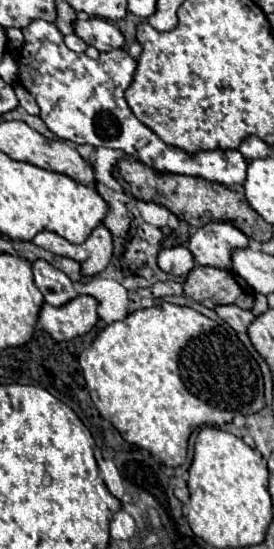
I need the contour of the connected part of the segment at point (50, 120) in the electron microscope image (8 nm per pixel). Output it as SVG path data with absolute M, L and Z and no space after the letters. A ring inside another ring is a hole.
M34 20L22 32L24 48L20 54L20 82L36 98L40 106L40 118L58 138L70 140L74 144L90 144L94 148L106 146L124 150L158 172L200 176L226 186L244 184L248 162L238 150L214 150L188 156L184 150L174 148L158 138L130 112L124 92L134 78L136 62L124 48L102 52L100 58L92 60L86 54L76 54L66 48L60 30L52 22Z

